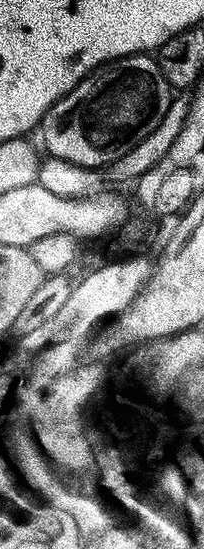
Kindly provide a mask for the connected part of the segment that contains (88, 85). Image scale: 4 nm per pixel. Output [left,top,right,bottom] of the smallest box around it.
[40,53,172,170]

